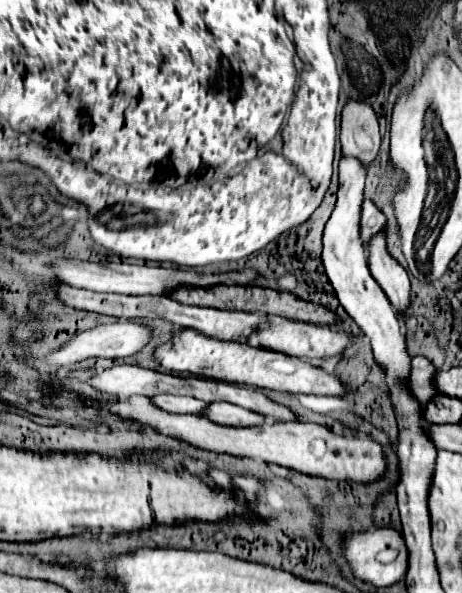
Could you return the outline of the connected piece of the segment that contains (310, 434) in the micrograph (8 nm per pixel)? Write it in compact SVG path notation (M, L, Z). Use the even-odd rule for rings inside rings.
M131 397L113 403L103 403L105 409L119 413L123 417L133 417L139 423L147 423L157 427L163 433L171 433L191 445L201 449L229 453L237 457L261 459L265 463L275 463L283 467L297 469L307 475L319 475L327 479L351 479L351 481L373 481L385 469L385 457L381 447L369 439L359 437L343 437L331 433L327 427L317 423L263 423L261 427L221 427L199 415L173 415L157 409L149 397Z

